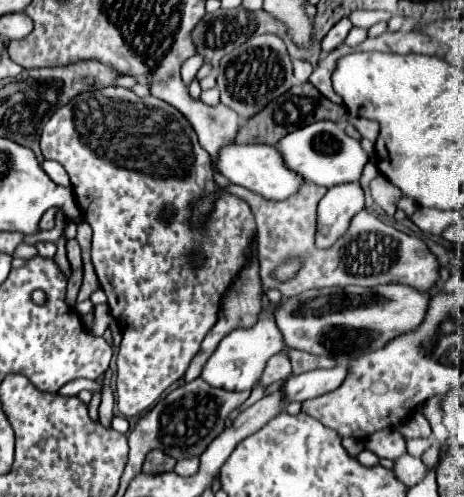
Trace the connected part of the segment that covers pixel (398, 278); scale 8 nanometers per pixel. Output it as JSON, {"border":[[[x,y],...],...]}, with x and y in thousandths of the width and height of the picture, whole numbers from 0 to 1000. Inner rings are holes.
{"border":[[[659,370],[634,398],[621,402],[578,402],[560,390],[547,390],[522,374],[487,374],[491,386],[530,402],[543,419],[556,455],[556,519],[560,519],[560,551],[569,588],[578,579],[599,579],[616,600],[638,596],[647,588],[672,579],[703,575],[815,575],[815,571],[884,571],[909,588],[922,588],[948,559],[948,531],[940,515],[922,503],[922,495],[884,471],[871,471],[789,423],[772,427],[759,447],[750,471],[741,471],[711,503],[681,503],[677,495],[677,447],[681,447],[681,414],[685,402],[703,390],[703,378],[681,370]],[[629,515],[647,519],[651,535],[634,559],[608,567],[591,559],[591,543],[621,527]]]}

